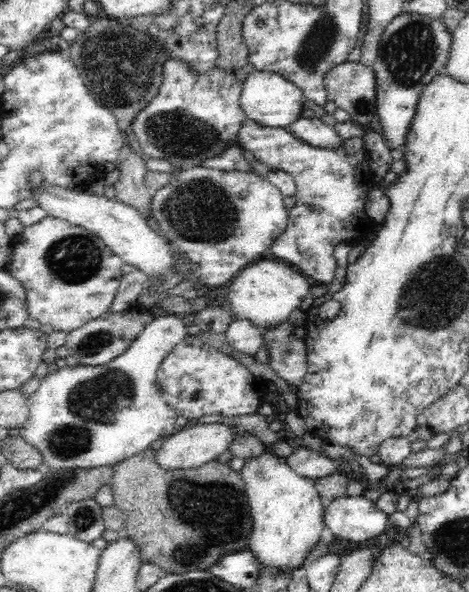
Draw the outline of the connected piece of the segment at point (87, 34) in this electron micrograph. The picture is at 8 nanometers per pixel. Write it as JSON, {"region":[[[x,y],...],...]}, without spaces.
{"region":[[[108,16],[93,17],[90,26],[77,34],[66,51],[92,96],[114,113],[123,135],[131,132],[132,120],[158,94],[164,64],[171,60],[164,43],[125,21]]]}

